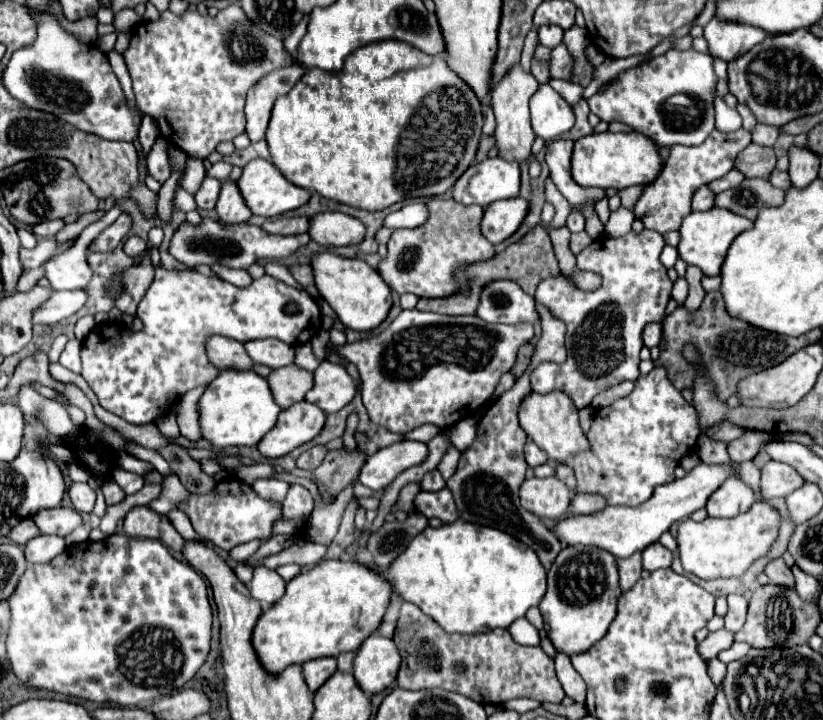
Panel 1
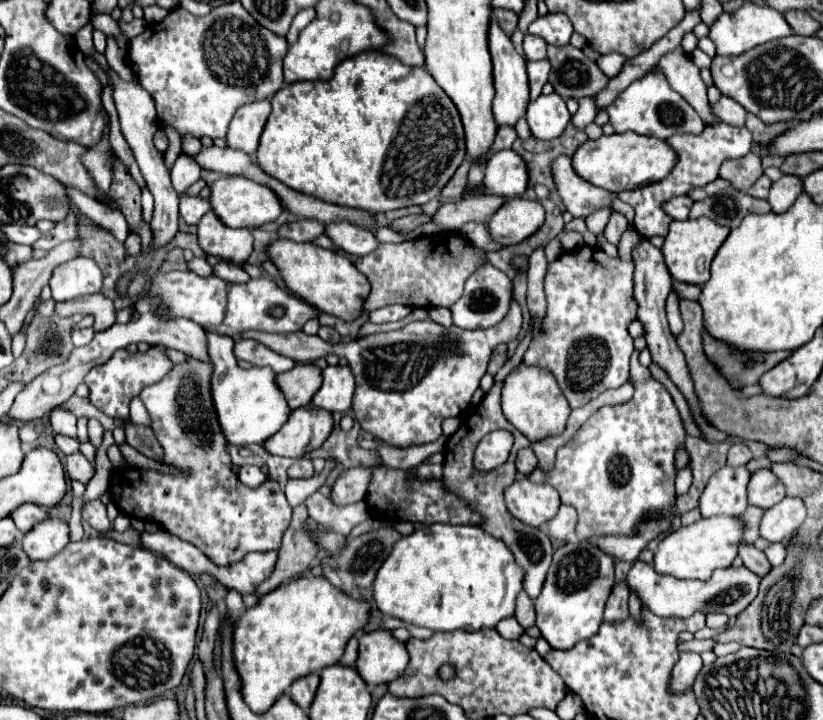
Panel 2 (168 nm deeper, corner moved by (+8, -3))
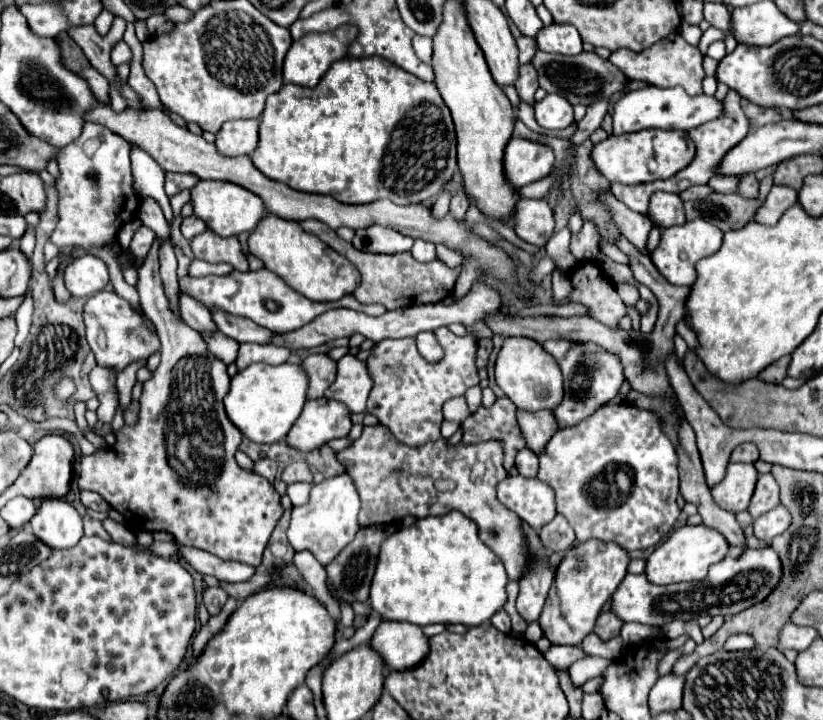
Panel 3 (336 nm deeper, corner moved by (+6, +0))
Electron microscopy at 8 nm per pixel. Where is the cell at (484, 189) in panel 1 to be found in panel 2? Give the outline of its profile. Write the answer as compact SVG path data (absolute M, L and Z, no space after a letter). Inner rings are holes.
M512 149L498 151L484 163L484 183L486 195L518 197L528 187L528 165Z

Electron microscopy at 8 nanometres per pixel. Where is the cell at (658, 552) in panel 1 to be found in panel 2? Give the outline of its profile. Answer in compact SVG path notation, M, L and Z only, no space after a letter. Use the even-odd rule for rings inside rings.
M642 561L634 563L634 567L628 571L626 581L630 593L640 599L642 607L660 617L690 617L698 611L704 615L724 613L728 617L736 617L754 601L760 585L760 577L744 565L716 569L712 579L708 581L680 581L672 579L670 575L656 575L656 571L652 571L652 565L646 565Z

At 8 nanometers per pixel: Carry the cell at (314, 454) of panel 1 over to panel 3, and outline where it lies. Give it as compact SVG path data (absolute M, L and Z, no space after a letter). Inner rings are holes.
M292 462L284 468L282 472L282 480L286 484L292 484L292 482L312 482L312 472L310 472L310 466L308 462Z

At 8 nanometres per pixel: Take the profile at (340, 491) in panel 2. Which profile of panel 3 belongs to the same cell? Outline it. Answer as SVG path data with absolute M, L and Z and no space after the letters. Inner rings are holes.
M346 472L324 480L322 484L314 484L310 492L310 502L292 510L288 540L296 552L308 550L322 566L326 566L342 552L344 546L354 540L354 534L358 532L358 510L360 498L354 482L350 480L350 476L346 476Z

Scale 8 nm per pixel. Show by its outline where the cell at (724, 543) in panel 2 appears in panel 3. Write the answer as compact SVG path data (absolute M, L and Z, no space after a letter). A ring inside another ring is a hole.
M682 526L676 528L662 544L656 546L656 550L648 556L646 562L646 576L652 584L674 584L674 582L698 582L706 578L706 572L712 564L720 562L726 558L730 550L730 544L726 538L710 528L710 526Z

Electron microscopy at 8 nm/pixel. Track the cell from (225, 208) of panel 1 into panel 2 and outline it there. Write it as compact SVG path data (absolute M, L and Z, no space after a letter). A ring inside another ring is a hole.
M210 211L198 223L198 245L206 255L242 265L252 253L252 233L248 229L224 227Z

